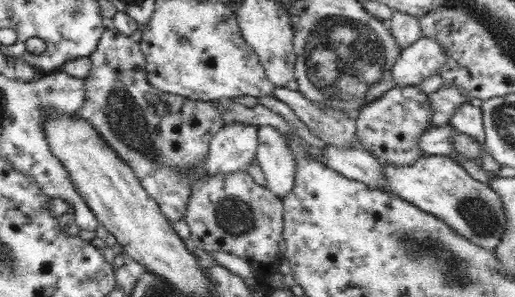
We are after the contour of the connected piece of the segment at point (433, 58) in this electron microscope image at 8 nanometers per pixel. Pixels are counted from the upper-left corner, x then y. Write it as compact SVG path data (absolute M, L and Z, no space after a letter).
M431 35L421 36L402 51L394 67L395 86L420 85L433 74L439 74L448 60L442 40Z

